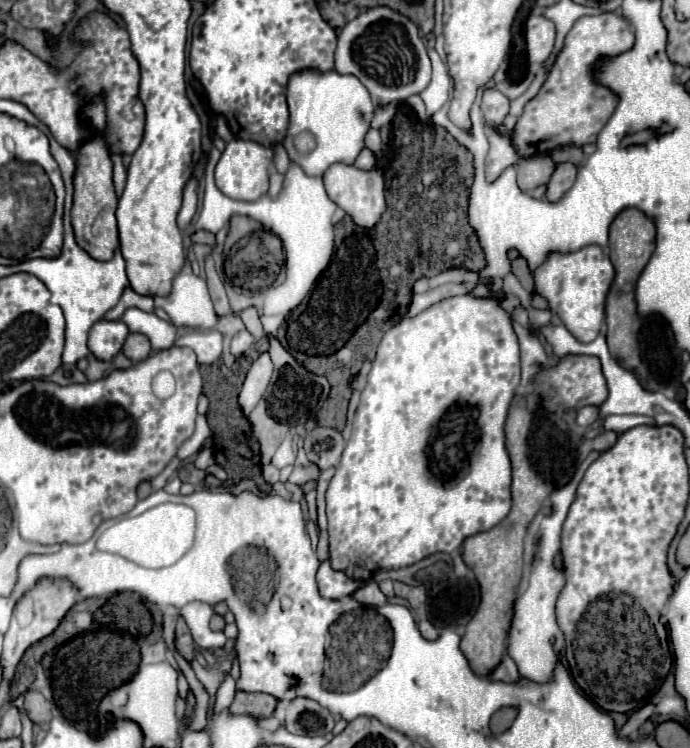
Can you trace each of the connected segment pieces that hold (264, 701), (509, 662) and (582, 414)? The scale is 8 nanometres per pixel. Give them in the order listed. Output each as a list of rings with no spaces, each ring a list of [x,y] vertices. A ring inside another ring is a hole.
[[[236,692],[234,702],[230,704],[230,714],[248,714],[254,716],[254,720],[268,718],[274,714],[276,708],[276,698],[270,694],[246,694],[246,692]]]
[[[506,654],[500,660],[498,668],[494,668],[494,672],[490,672],[490,678],[492,680],[502,680],[502,682],[514,682],[514,680],[520,680],[520,672],[518,672],[514,660]]]
[[[584,406],[584,408],[580,408],[578,414],[576,414],[576,424],[580,424],[580,426],[590,426],[590,424],[596,420],[596,416],[598,416],[598,408],[596,408],[596,406]]]

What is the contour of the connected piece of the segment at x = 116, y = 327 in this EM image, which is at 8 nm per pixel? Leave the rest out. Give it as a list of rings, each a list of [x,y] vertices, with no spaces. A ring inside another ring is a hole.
[[[98,320],[90,328],[88,348],[100,360],[112,360],[128,336],[128,326],[122,320]]]

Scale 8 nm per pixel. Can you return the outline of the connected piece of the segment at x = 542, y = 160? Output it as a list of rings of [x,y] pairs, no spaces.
[[[536,156],[536,158],[520,158],[518,160],[518,186],[522,192],[532,192],[534,188],[548,184],[552,172],[554,172],[554,162],[550,156]]]

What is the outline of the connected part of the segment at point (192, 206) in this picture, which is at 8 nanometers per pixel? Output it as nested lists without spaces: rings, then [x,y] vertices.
[[[192,178],[192,180],[186,184],[186,188],[184,188],[182,208],[180,208],[180,212],[178,212],[178,226],[180,226],[182,230],[186,230],[186,228],[190,226],[190,220],[192,220],[192,216],[194,216],[194,212],[196,212],[196,204],[198,204],[196,186],[198,186],[198,182]]]

